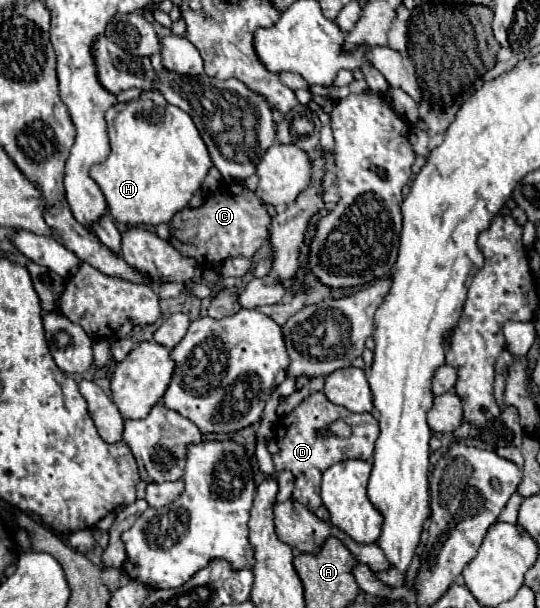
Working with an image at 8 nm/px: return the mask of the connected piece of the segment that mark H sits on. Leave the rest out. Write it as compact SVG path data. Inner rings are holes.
M158 92L142 94L138 100L130 100L124 104L116 102L114 106L108 108L104 118L110 140L110 154L104 162L90 168L90 176L100 186L108 202L110 216L120 226L134 226L134 228L158 226L170 222L170 218L190 202L190 198L202 186L202 180L212 166L206 144L202 142L192 118L184 110L166 104L166 100Z

